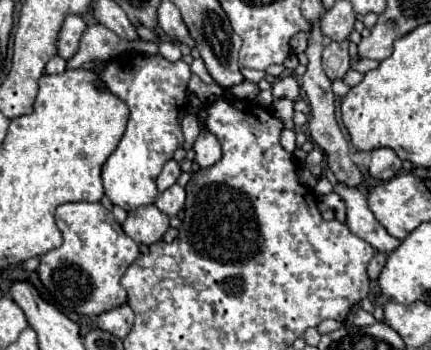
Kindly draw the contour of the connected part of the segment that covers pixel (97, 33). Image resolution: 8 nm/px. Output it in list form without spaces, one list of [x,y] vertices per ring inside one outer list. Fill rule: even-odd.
[[[95,23],[85,29],[79,51],[67,61],[67,69],[81,69],[87,61],[111,61],[123,53],[140,52],[149,55],[159,54],[159,46],[142,40],[126,41],[117,37],[107,27]]]

